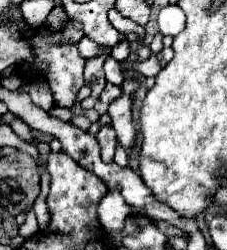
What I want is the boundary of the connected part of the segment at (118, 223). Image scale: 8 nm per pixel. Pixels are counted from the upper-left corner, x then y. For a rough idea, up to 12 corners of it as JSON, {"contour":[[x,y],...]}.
{"contour":[[119,185],[101,199],[105,231],[121,231],[133,209]]}

